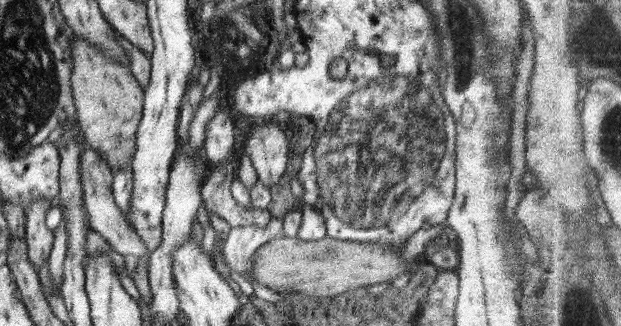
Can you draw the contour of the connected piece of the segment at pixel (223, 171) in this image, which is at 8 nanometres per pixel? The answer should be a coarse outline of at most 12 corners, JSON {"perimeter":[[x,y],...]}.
{"perimeter":[[235,153],[201,187],[208,211],[232,227],[271,225],[268,209],[244,211],[230,192]]}

